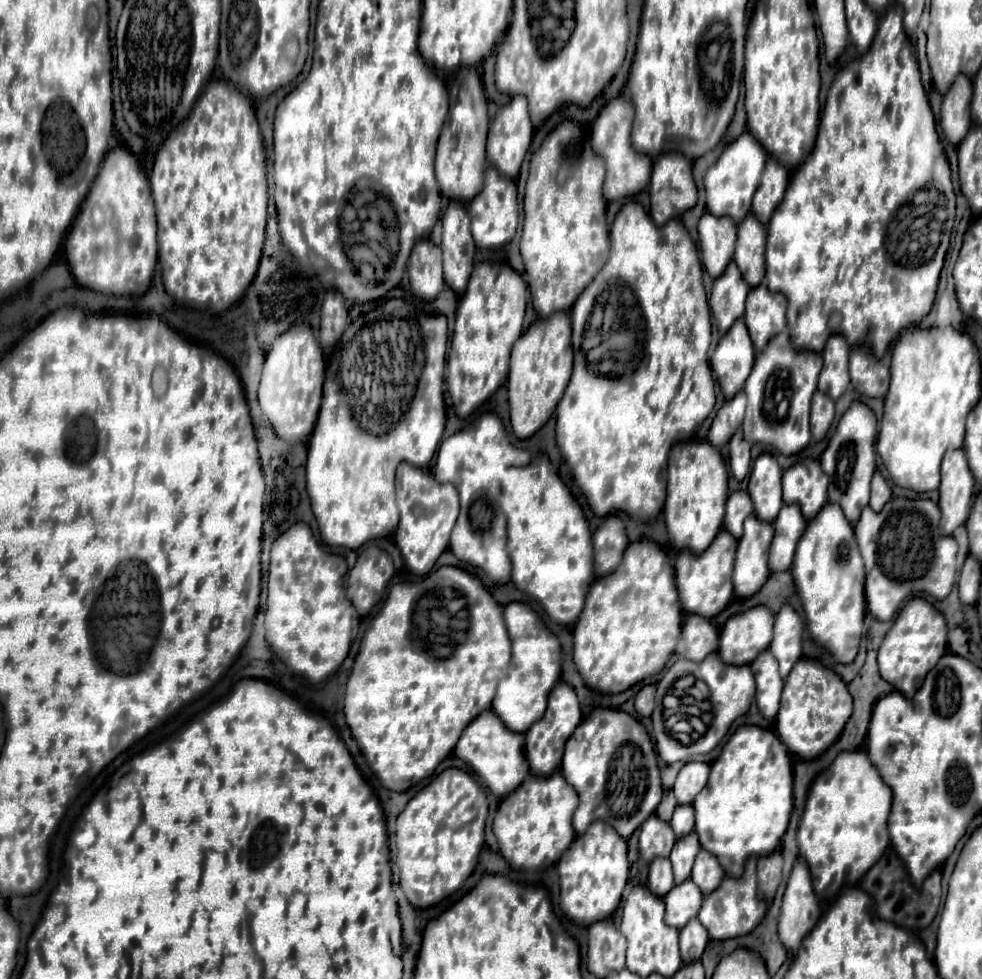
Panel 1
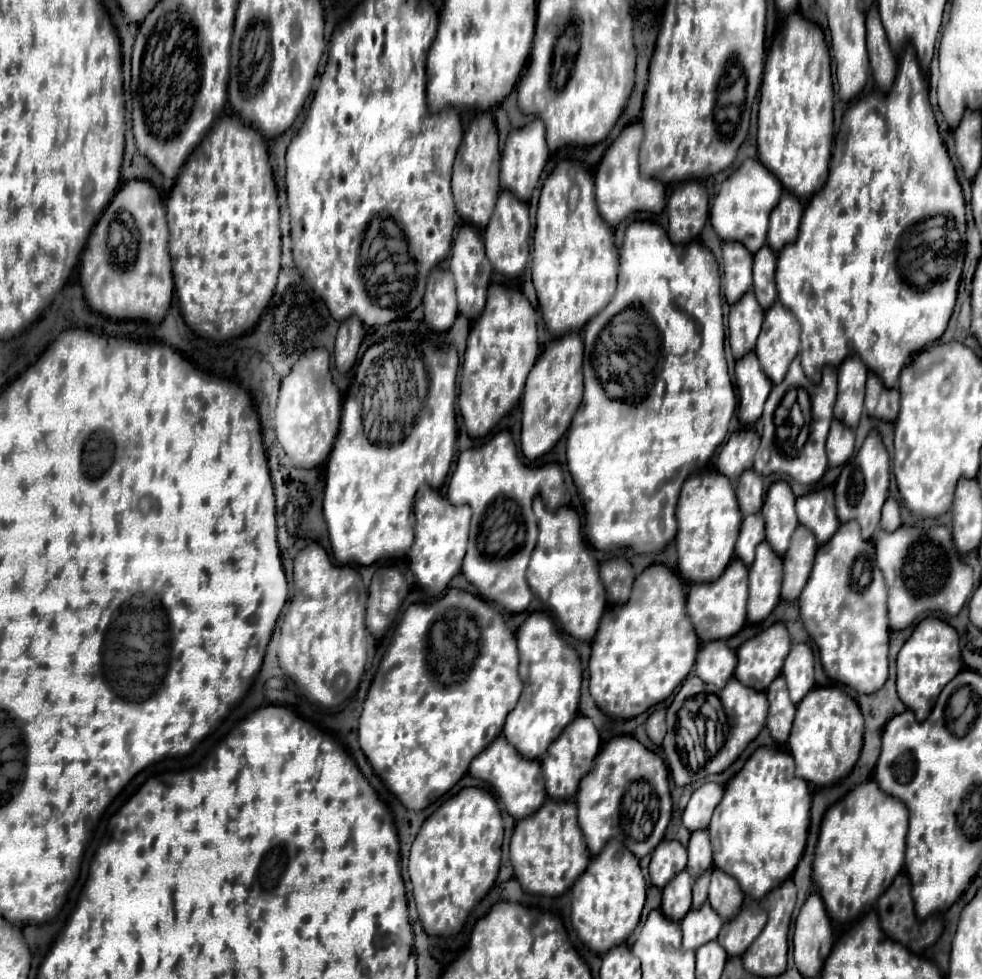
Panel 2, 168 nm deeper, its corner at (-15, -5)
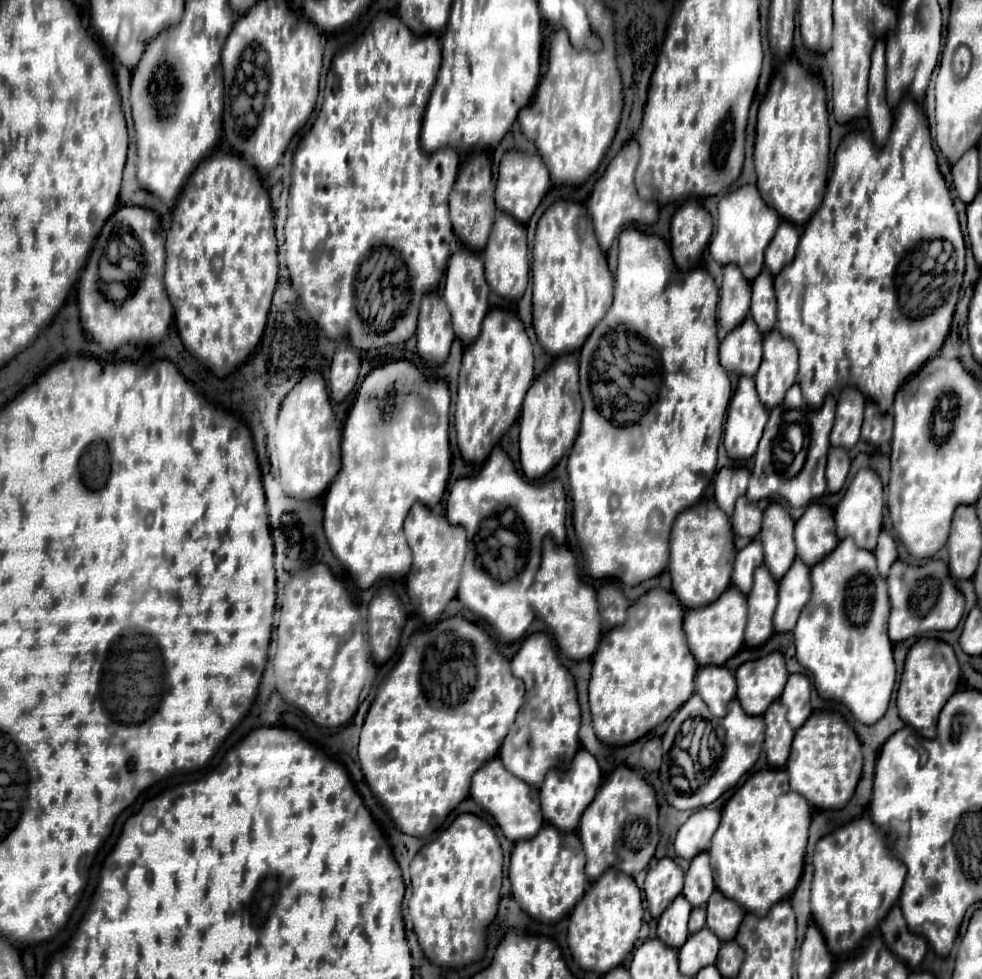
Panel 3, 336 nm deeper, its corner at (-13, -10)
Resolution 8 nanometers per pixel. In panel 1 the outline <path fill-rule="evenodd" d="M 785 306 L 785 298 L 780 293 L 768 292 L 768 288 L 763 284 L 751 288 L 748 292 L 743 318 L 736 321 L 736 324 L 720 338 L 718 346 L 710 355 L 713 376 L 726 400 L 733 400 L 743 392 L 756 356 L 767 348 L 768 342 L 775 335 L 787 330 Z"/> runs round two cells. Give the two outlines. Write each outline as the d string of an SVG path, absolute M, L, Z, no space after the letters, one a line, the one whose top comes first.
M763 284L748 292L743 319L756 354L762 353L775 335L787 330L785 306L785 298L768 292Z
M743 318L736 321L719 341L710 355L711 368L725 399L733 400L745 389L758 354L753 349L752 340L749 340Z

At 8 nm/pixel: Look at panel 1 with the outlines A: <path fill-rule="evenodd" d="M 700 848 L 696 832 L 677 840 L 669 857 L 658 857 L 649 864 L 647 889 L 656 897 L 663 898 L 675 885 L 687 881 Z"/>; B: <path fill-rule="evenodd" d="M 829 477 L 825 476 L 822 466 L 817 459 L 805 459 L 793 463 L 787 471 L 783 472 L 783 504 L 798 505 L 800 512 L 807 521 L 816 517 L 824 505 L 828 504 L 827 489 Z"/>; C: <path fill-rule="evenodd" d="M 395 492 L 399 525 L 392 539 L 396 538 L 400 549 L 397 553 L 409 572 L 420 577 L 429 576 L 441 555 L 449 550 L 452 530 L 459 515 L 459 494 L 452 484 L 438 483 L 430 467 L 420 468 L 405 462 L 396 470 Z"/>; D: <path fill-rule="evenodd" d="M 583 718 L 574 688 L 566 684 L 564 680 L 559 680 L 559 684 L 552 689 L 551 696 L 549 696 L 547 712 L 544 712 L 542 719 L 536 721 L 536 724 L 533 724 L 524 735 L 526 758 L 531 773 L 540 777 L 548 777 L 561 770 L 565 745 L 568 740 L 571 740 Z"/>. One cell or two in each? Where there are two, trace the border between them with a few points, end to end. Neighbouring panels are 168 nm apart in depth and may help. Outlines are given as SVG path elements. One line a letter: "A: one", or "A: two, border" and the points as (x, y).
A: two, border (669, 857), (672, 871), (675, 884)
B: one
C: one
D: one

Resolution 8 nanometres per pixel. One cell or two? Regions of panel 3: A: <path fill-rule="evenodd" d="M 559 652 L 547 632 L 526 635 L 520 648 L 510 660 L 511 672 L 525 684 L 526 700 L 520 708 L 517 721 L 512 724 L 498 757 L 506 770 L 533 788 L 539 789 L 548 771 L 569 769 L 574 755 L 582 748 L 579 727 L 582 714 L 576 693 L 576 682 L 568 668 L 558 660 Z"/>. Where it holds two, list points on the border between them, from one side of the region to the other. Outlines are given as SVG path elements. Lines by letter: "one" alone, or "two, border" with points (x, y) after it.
A: one

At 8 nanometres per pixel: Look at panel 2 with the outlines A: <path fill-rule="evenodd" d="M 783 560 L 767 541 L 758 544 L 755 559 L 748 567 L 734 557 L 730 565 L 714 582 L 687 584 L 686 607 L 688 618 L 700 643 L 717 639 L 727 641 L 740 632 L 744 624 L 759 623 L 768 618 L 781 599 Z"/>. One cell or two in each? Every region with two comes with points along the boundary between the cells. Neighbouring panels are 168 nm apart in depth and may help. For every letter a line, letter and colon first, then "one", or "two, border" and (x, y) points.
A: two, border (748, 567), (747, 601), (745, 607), (745, 618), (747, 621)

